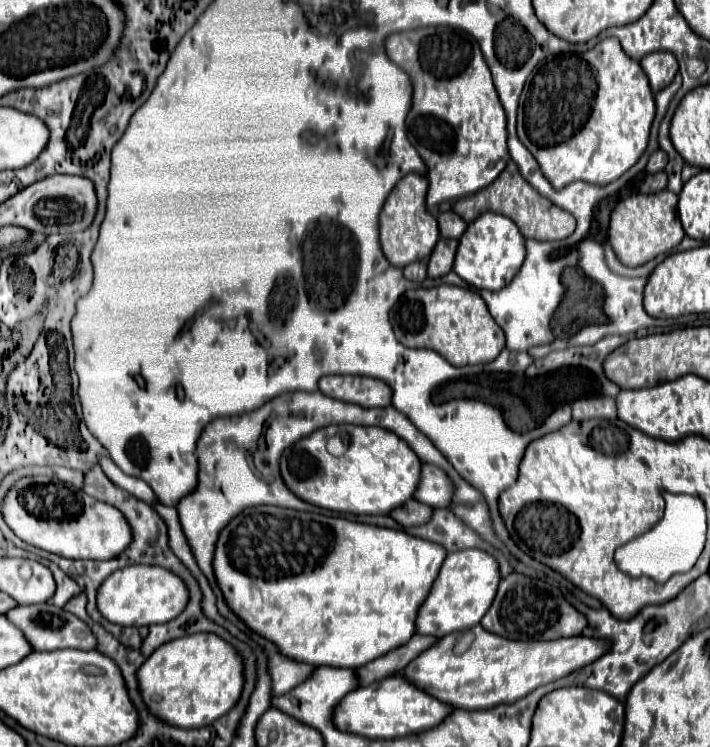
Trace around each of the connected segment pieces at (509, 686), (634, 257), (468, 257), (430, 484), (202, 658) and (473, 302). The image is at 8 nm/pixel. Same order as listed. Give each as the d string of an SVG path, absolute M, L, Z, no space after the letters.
M482 625L472 627L472 631L476 637L468 651L454 655L452 647L458 633L450 633L406 667L406 679L452 707L490 709L500 703L514 703L534 689L582 669L582 665L596 661L610 649L610 641L594 641L594 637L582 635L556 641L510 641L486 631Z
M668 189L652 193L652 195L632 195L616 205L612 211L612 221L610 221L610 231L608 231L608 241L616 253L616 257L628 265L628 267L638 267L654 257L672 251L682 239L684 239L684 229L682 223L678 221L678 195L670 193Z
M484 213L474 223L468 225L466 233L460 239L454 271L472 287L500 291L506 287L514 275L520 271L526 259L526 239L520 233L518 225L498 213Z
M424 463L420 487L414 499L440 509L450 503L450 493L454 493L454 481L450 481L450 477L446 477L446 473L442 473L442 469L438 469L436 465Z
M196 633L158 647L138 669L142 697L148 709L170 725L196 729L228 713L242 695L244 659L228 641L210 633Z
M440 285L432 289L406 291L392 311L396 339L406 347L424 347L440 353L456 367L494 361L506 347L502 329L492 319L484 299L474 289Z

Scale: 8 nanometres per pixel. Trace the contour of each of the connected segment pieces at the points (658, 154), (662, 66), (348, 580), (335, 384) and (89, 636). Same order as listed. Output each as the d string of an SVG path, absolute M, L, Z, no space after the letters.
M658 149L650 155L646 171L648 173L658 173L658 171L664 171L664 167L666 167L666 153L662 153L662 149Z
M656 51L656 53L650 53L646 55L642 61L640 61L644 73L648 75L650 79L650 87L654 93L662 91L664 87L668 87L674 79L674 75L678 73L678 61L672 53L668 51Z
M260 505L260 507L244 509L220 533L216 553L214 553L214 573L216 573L218 585L224 593L230 609L240 619L244 619L250 629L254 629L262 637L274 641L286 657L292 657L296 661L304 661L304 663L310 663L316 667L330 665L330 667L358 669L358 667L406 645L412 639L414 617L418 617L418 605L422 605L422 601L426 601L426 593L430 593L430 585L434 583L434 577L438 577L438 569L442 567L442 561L446 559L446 555L448 553L446 553L446 549L442 549L442 545L434 545L432 541L422 541L420 537L408 535L406 531L356 523L356 521L348 521L344 517L328 517L322 513L294 511L294 509L274 507L274 505Z
M328 375L318 383L320 391L330 391L338 401L356 403L362 407L386 407L392 403L392 389L380 379L360 375Z
M38 603L38 605L20 605L6 613L6 617L22 629L22 633L32 643L34 651L56 651L56 649L94 649L94 633L92 629L78 619L76 615L58 609L50 603Z

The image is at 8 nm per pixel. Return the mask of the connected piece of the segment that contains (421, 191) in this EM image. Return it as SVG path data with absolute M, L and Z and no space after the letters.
M410 173L398 181L398 185L388 195L384 209L380 213L380 243L386 259L394 267L406 267L414 261L422 261L430 257L430 249L434 249L434 241L440 237L438 221L426 209L426 177L418 173Z

